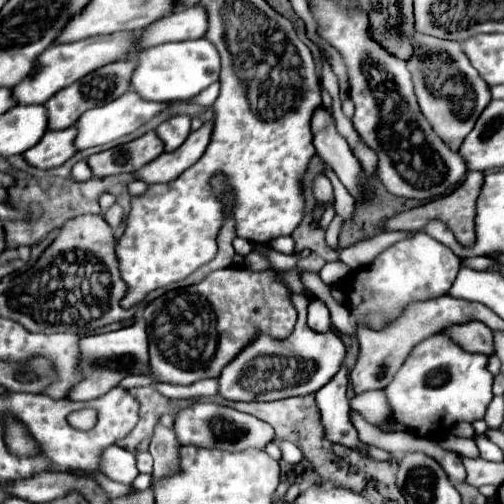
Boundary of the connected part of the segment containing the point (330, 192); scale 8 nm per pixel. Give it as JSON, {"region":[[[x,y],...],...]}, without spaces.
{"region":[[[318,176],[314,180],[314,196],[320,200],[320,202],[334,202],[334,188],[330,184],[330,180],[326,176]]]}

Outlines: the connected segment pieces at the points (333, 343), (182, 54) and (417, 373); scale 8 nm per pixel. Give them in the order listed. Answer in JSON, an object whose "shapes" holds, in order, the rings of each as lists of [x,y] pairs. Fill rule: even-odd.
{"shapes":[[[[292,294],[290,296],[296,312],[298,322],[294,332],[284,338],[276,340],[264,332],[256,332],[254,340],[222,370],[218,378],[218,394],[224,400],[232,402],[272,402],[282,400],[290,396],[306,396],[312,392],[318,392],[324,384],[332,380],[332,376],[340,370],[346,348],[336,332],[324,332],[316,334],[306,324],[306,308],[308,300],[304,294]]],[[[198,38],[198,40],[168,42],[154,46],[152,50],[144,50],[138,56],[138,66],[132,74],[130,90],[154,102],[174,102],[200,94],[204,88],[216,82],[218,76],[220,76],[220,54],[210,40]]],[[[438,332],[432,338],[416,344],[404,366],[394,380],[384,388],[392,406],[392,416],[378,428],[398,432],[410,430],[424,434],[422,426],[428,426],[428,436],[442,438],[458,422],[482,420],[492,394],[492,374],[486,370],[488,358],[484,354],[470,354],[462,350],[448,334]]]]}

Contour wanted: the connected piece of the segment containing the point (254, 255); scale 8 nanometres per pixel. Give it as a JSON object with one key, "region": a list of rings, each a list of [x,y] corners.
{"region":[[[252,250],[252,252],[244,258],[244,266],[246,266],[248,270],[272,270],[270,260],[268,260],[262,252],[258,252],[258,250]]]}

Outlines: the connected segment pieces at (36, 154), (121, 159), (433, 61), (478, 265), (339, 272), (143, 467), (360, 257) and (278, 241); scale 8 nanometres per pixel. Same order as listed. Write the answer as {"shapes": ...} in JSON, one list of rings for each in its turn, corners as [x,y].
{"shapes":[[[[70,126],[66,130],[48,130],[34,148],[24,152],[24,156],[32,166],[42,170],[62,166],[76,154],[74,138],[76,138],[76,126]]],[[[146,132],[144,136],[116,146],[112,150],[92,154],[88,158],[88,166],[92,170],[92,176],[96,178],[106,178],[112,174],[122,174],[122,172],[136,172],[148,162],[156,160],[164,152],[164,146],[160,138],[154,132]]],[[[416,34],[414,48],[414,56],[408,60],[408,70],[414,80],[420,110],[432,124],[432,130],[456,150],[492,100],[490,86],[480,78],[468,56],[464,56],[460,42]]],[[[489,256],[465,258],[465,259],[462,259],[461,262],[463,262],[463,265],[477,271],[484,271],[492,267],[495,267],[495,268],[501,267],[500,263],[498,263],[495,259]]],[[[333,262],[326,263],[326,266],[320,270],[320,278],[322,278],[322,282],[328,284],[328,286],[334,286],[336,282],[348,278],[350,274],[352,274],[352,270],[350,270],[350,268],[343,268],[340,262],[335,265],[335,267]]],[[[138,452],[138,454],[136,454],[136,460],[138,460],[138,470],[140,470],[140,472],[152,474],[152,464],[154,464],[154,460],[152,460],[150,452]]],[[[380,232],[370,240],[360,240],[340,250],[340,260],[344,264],[350,264],[350,268],[364,268],[388,246],[392,246],[400,241],[400,238],[406,238],[406,236],[410,236],[410,232]]],[[[280,236],[280,238],[274,238],[270,242],[270,248],[282,252],[282,254],[292,254],[294,252],[294,240],[292,236]]]]}

